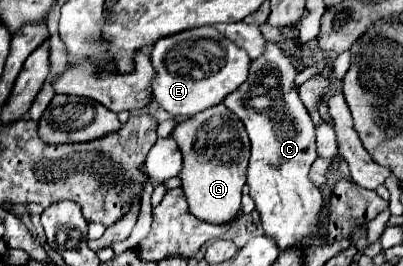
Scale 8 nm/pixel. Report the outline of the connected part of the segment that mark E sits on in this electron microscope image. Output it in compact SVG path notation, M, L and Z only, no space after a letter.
M197 27L171 37L163 37L155 43L151 63L155 65L153 97L173 117L193 117L211 105L223 101L225 95L235 91L249 71L249 55L233 45L213 27Z

